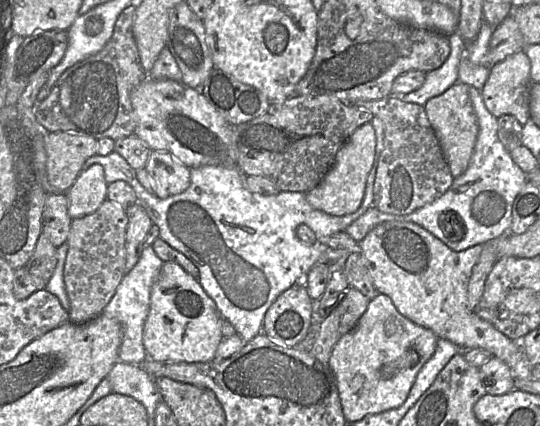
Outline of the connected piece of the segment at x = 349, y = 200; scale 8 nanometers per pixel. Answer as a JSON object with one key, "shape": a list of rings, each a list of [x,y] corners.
{"shape":[[[371,122],[357,128],[336,154],[334,163],[322,182],[306,193],[306,200],[316,210],[332,216],[352,214],[360,207],[368,174],[374,164],[376,135]]]}

